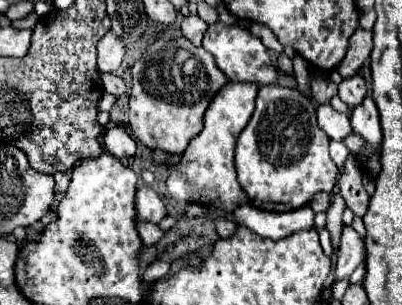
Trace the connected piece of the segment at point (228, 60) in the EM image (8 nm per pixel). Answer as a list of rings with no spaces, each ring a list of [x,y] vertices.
[[[216,22],[206,30],[202,46],[214,56],[216,66],[228,76],[230,82],[272,84],[272,82],[278,82],[278,78],[280,78],[280,70],[276,66],[272,66],[272,60],[264,48],[264,44],[256,36],[252,36],[246,28]]]

